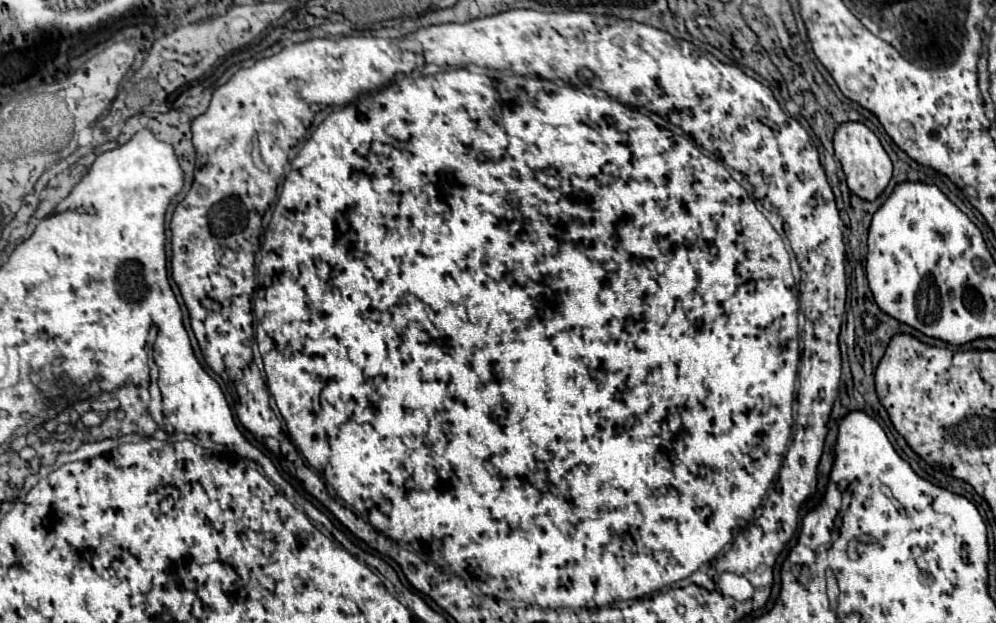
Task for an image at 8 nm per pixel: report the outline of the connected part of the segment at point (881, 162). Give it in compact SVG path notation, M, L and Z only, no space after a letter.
M842 123L834 135L834 151L838 161L842 163L842 171L846 175L846 183L850 191L854 191L860 199L874 201L884 193L892 179L892 161L880 145L878 137L862 123Z

